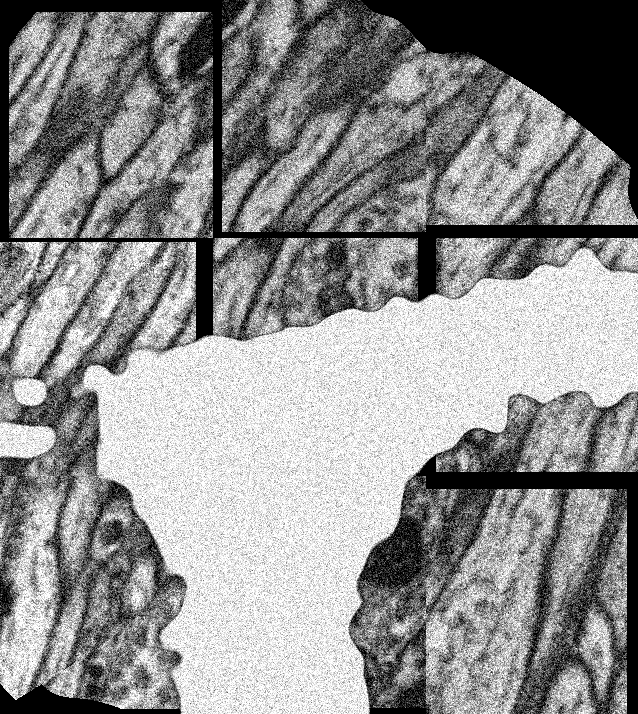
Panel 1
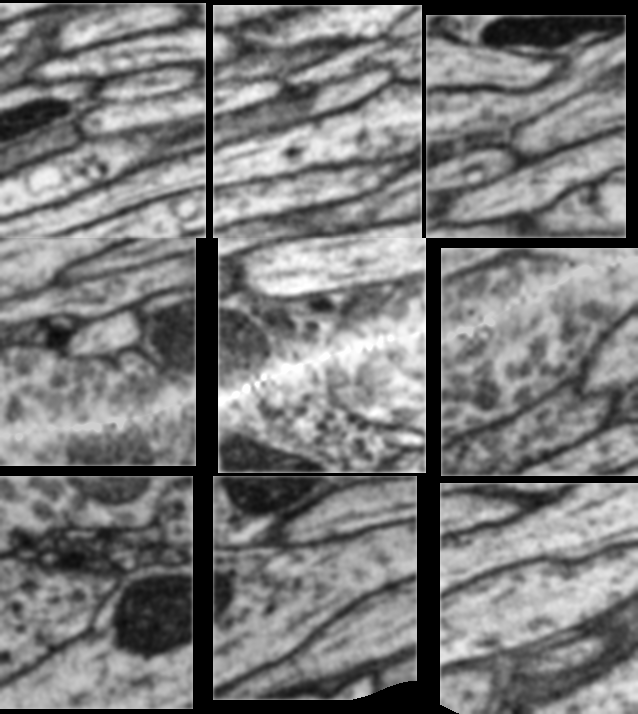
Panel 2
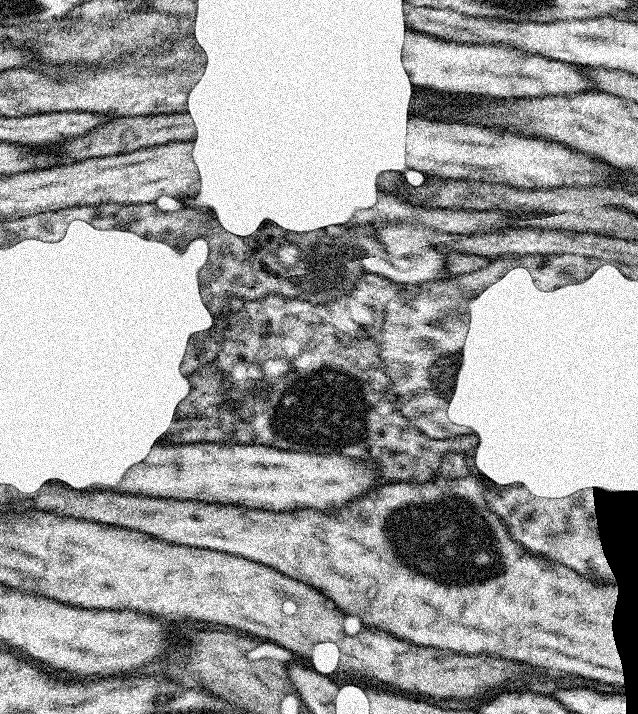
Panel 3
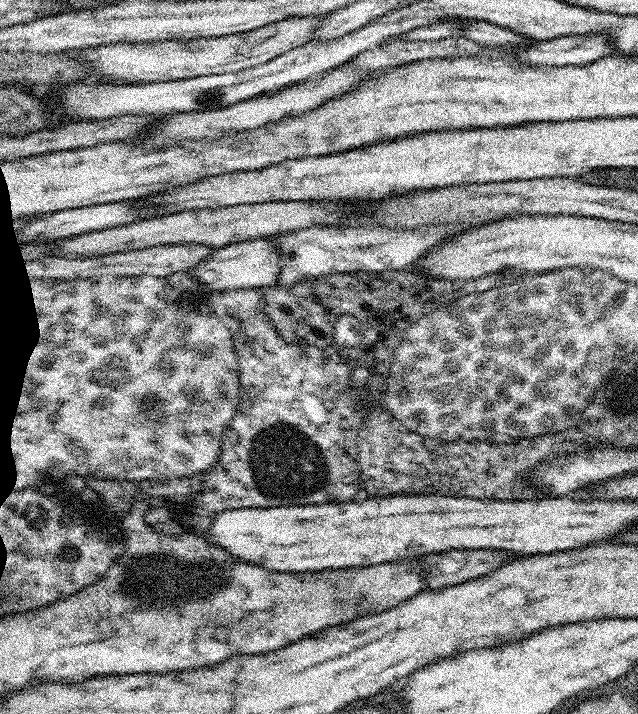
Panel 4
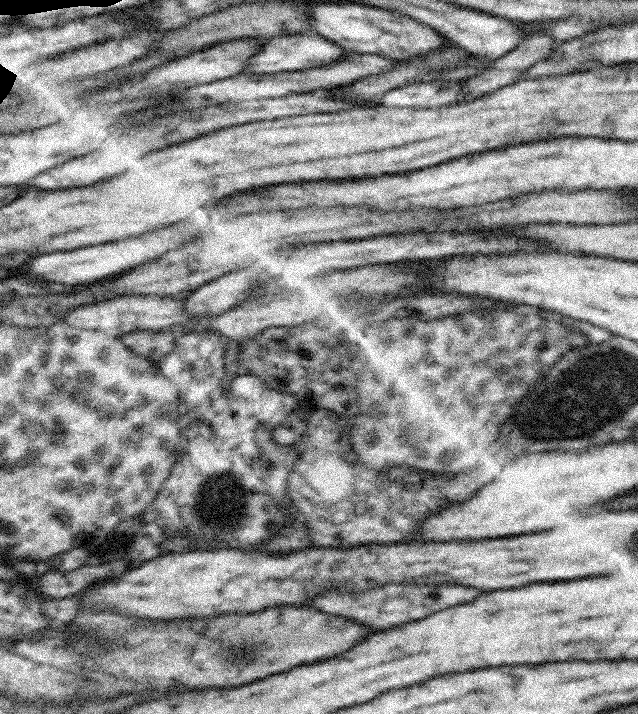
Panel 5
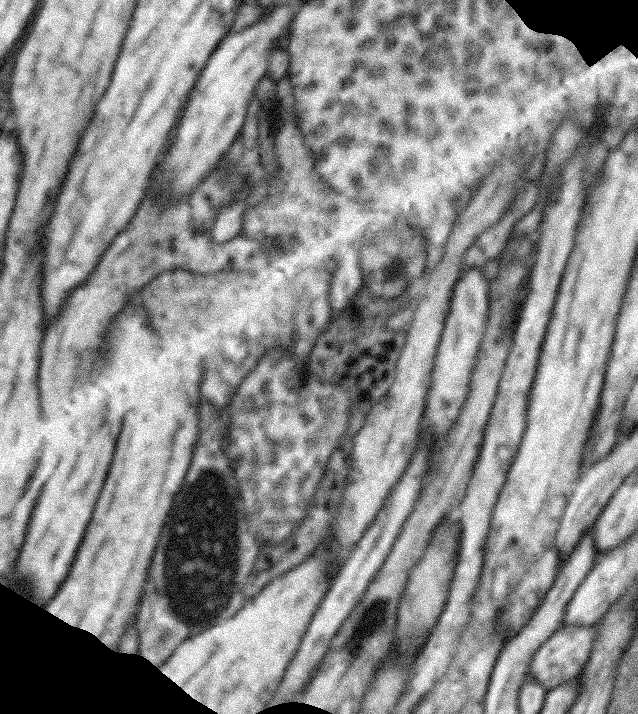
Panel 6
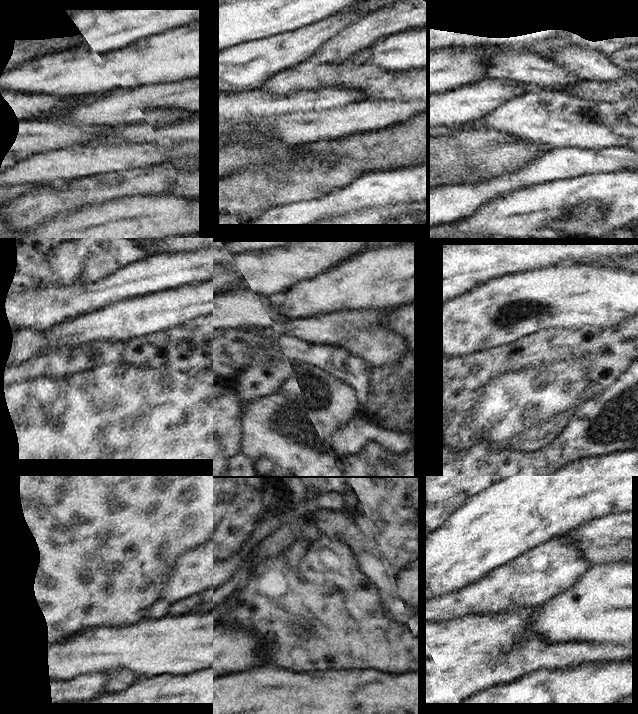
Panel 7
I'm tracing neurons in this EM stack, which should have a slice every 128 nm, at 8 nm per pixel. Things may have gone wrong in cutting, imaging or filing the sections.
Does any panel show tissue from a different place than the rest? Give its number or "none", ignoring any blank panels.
none

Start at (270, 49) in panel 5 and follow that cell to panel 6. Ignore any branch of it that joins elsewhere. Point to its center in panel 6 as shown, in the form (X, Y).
(633, 499)

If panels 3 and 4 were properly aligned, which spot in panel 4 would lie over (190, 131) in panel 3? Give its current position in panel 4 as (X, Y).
(473, 210)

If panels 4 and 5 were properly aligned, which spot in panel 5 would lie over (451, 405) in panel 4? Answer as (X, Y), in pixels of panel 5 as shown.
(405, 448)

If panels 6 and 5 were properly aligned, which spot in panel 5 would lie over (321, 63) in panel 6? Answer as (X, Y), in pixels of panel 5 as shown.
(64, 522)

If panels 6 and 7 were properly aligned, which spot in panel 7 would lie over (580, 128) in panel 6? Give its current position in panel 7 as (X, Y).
(113, 309)

